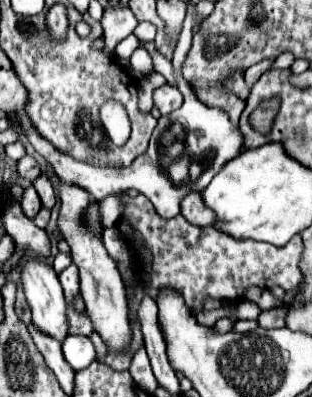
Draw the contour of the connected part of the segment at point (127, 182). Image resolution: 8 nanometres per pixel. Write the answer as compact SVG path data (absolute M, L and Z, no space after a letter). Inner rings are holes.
M187 28L181 30L181 36L179 36L179 42L177 42L173 60L171 60L173 72L175 72L175 76L179 78L179 90L181 90L185 102L183 102L183 106L181 106L179 110L175 110L173 114L167 114L167 116L161 116L161 118L159 118L159 124L157 124L157 128L153 130L153 136L151 136L151 142L149 142L149 150L147 150L145 154L141 154L139 158L135 158L131 166L117 170L117 168L101 168L101 166L91 166L91 164L85 164L85 162L79 162L79 160L75 160L75 158L71 158L71 156L59 152L49 140L45 140L43 136L39 136L35 130L31 130L31 132L27 134L27 140L29 140L31 146L53 166L55 174L57 174L63 182L77 184L77 186L85 188L87 192L93 194L95 200L103 200L105 196L117 194L119 190L135 188L135 190L139 190L141 194L145 194L145 196L153 202L153 206L155 206L155 210L157 210L159 216L163 216L163 218L173 218L173 216L177 216L177 214L179 214L179 202L181 202L181 198L183 198L185 194L193 192L193 190L195 190L195 192L203 190L203 188L211 182L211 178L221 170L221 166L223 166L225 162L229 162L229 160L233 160L235 156L241 154L241 148L243 148L243 142L245 142L241 130L231 124L231 120L229 120L229 116L225 114L225 110L213 108L213 106L205 106L205 104L193 94L191 86L181 78L179 68L181 68L181 64L183 64L183 60L185 60L185 54L187 54L189 46L191 46L191 36L193 36L191 30L187 30ZM175 144L183 144L183 152L189 154L193 160L199 160L199 162L201 162L203 170L201 170L201 176L199 176L195 182L191 182L191 180L183 180L183 182L179 182L179 184L173 184L173 182L171 182L171 178L169 178L169 158L167 158L167 154L169 154L169 148L175 146Z

